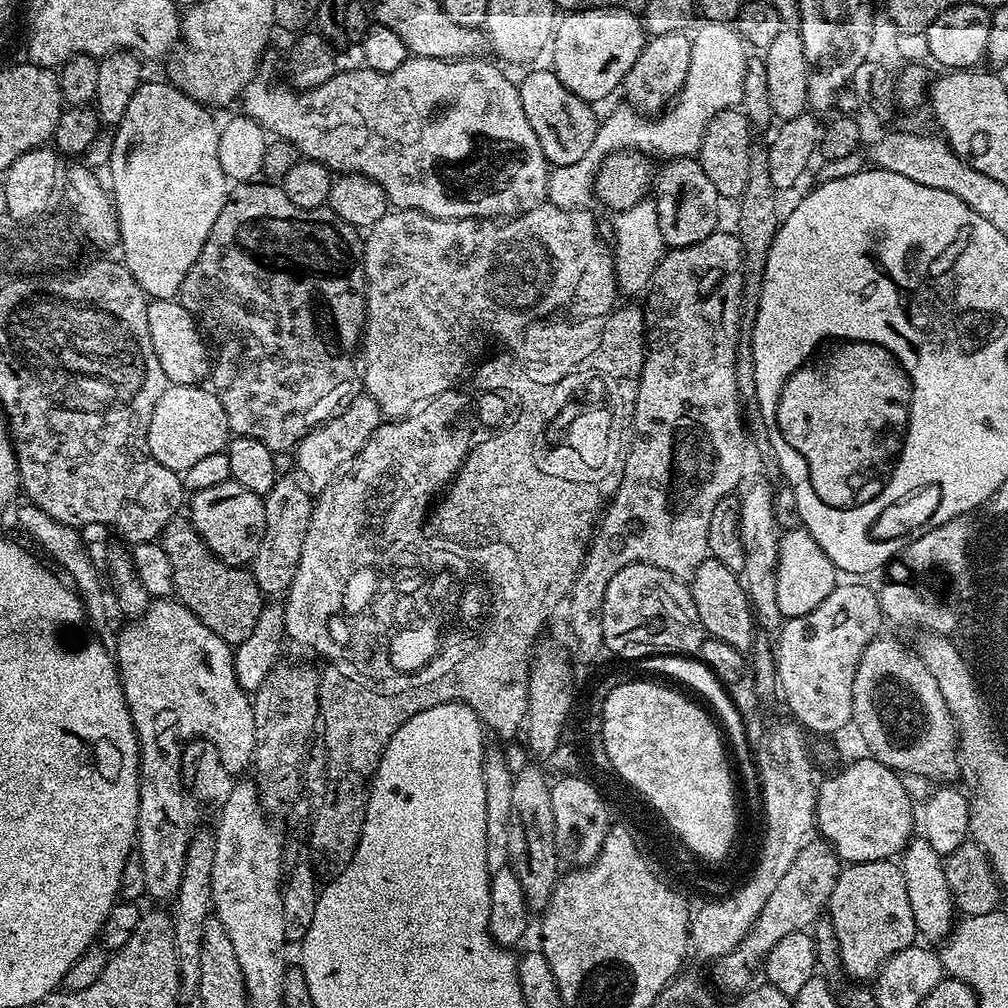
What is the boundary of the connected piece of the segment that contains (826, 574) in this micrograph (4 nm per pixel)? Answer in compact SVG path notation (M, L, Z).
M799 526L787 529L781 535L780 553L778 554L778 610L781 617L787 618L810 614L810 610L814 610L814 606L818 606L821 602L826 602L829 594L836 589L838 583L836 575L838 575L838 569L835 563L805 528Z

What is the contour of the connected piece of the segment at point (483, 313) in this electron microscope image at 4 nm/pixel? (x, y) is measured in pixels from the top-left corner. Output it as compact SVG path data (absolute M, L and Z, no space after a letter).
M543 203L534 210L523 212L520 216L508 219L500 218L466 218L465 220L447 220L427 216L425 212L417 212L414 208L389 210L384 213L374 227L367 229L364 242L364 281L366 288L366 315L364 318L364 334L362 337L362 376L364 372L363 391L374 402L378 402L381 413L388 418L411 416L417 409L428 403L438 394L453 391L457 387L456 379L468 368L468 363L476 355L487 349L491 337L511 338L514 334L522 334L533 327L535 320L547 321L555 317L563 308L573 304L580 314L587 316L606 315L617 307L618 285L614 272L614 252L604 241L596 220L591 211L579 208L559 208L550 203Z

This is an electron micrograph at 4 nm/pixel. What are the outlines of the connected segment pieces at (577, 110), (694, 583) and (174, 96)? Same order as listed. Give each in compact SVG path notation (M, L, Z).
M544 67L545 69L535 68L528 70L533 70L533 72L526 73L524 81L519 81L518 84L522 98L522 110L526 110L526 118L534 130L538 142L542 145L542 154L546 154L549 165L552 168L570 166L570 162L578 162L578 158L582 158L582 154L586 154L586 150L590 150L590 142L594 142L594 134L598 127L598 116L592 113L593 105L589 101L578 98L578 94L574 94L570 90L566 90L566 86L562 86L562 82L556 77L555 72L547 67Z
M711 558L704 560L702 566L690 578L690 587L694 606L698 606L698 618L705 633L711 639L730 642L739 652L747 653L758 635L758 620L748 601L748 595L742 590L740 577L731 572L722 562Z
M144 82L141 83L140 89L134 94L134 98L130 98L130 106L126 106L126 114L122 118L122 122L115 125L114 128L116 137L113 138L112 144L116 149L113 150L112 157L108 160L108 168L112 171L110 191L113 200L116 201L116 212L120 215L120 243L118 248L119 251L124 251L122 263L128 267L130 274L138 282L138 286L142 289L144 295L149 298L170 300L179 293L190 266L194 266L194 262L198 258L198 254L202 250L210 230L214 226L214 218L218 218L218 214L222 214L222 206L228 201L230 181L227 176L222 174L222 165L218 163L220 129L218 120L215 120L210 113L212 112L205 105L192 100L182 89L171 82L164 82L164 84L148 84L148 82Z

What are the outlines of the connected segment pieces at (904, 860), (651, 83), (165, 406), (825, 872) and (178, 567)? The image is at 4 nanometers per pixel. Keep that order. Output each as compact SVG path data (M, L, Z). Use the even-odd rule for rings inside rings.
M913 838L904 847L898 863L902 874L906 878L906 894L910 894L910 910L914 910L914 922L916 923L917 933L928 940L943 942L952 934L952 929L958 920L958 909L950 882L946 882L944 873L945 857L930 846L930 842L923 838Z
M683 31L672 32L668 36L653 36L645 43L642 54L624 75L622 92L628 95L627 103L641 114L659 114L669 107L679 96L690 70L692 57L691 39Z
M169 384L162 398L158 398L158 406L154 406L154 414L150 417L150 454L154 454L166 470L182 474L201 458L225 451L229 439L226 410L222 410L222 402L218 402L215 392L208 386Z
M823 838L809 839L808 845L790 862L790 870L782 874L778 886L774 886L774 894L766 898L766 906L762 906L762 914L756 919L756 925L733 952L728 952L715 961L713 978L724 992L740 994L753 983L752 975L765 962L765 957L786 935L791 932L802 932L811 929L811 924L819 916L825 915L828 899L834 890L834 882L838 878L842 861L835 849Z
M180 514L170 522L166 522L158 542L162 550L166 550L166 555L170 557L170 567L174 569L175 599L186 605L203 624L210 626L210 630L214 630L218 638L233 646L246 642L246 638L250 638L254 630L254 625L258 623L258 614L262 614L266 603L266 596L261 592L251 571L244 566L222 562L222 558L218 558L206 546L206 542L192 525L191 519L184 517L183 520L183 515Z

